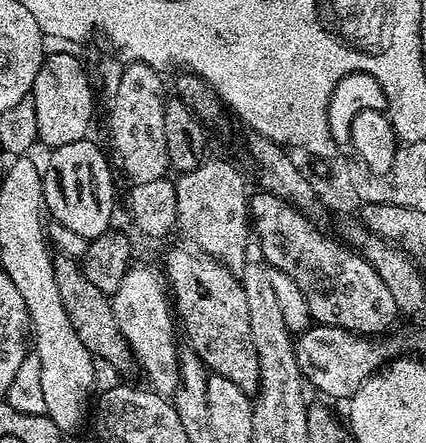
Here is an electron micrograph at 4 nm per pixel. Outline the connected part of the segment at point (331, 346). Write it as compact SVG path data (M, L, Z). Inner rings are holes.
M315 324L298 333L295 340L297 366L303 371L303 379L308 385L320 388L327 396L335 400L346 401L361 386L363 380L379 371L379 348L374 339L359 336L337 326Z

